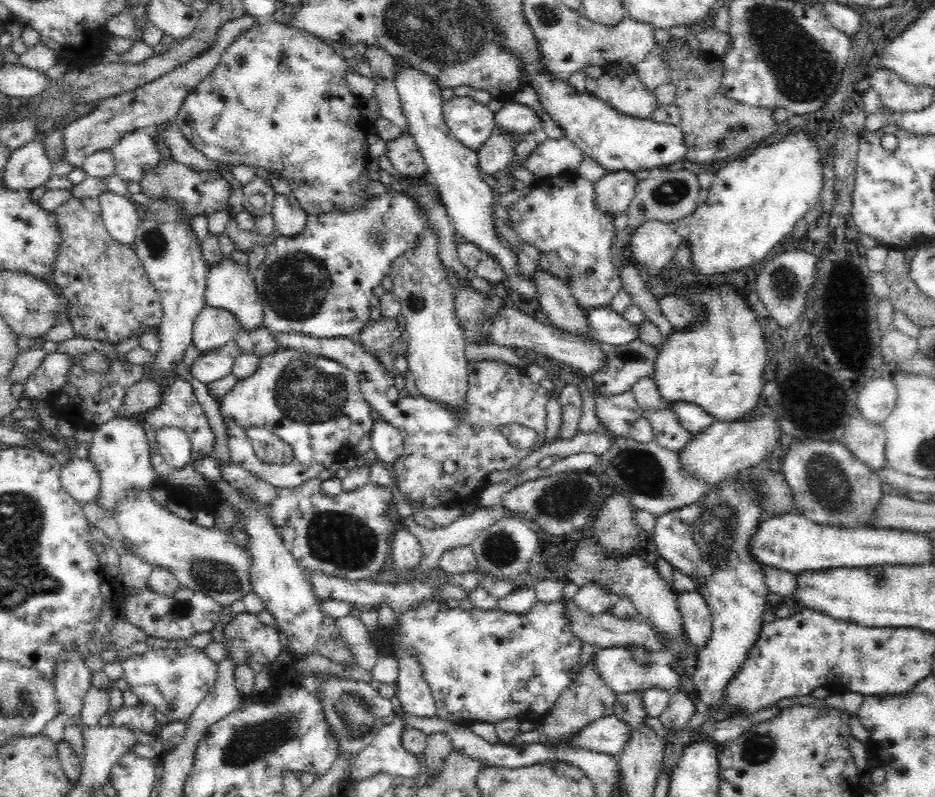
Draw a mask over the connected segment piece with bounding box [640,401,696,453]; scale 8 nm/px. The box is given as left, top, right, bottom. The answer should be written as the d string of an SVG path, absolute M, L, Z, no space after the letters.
M662 401L658 409L640 409L640 416L648 419L653 440L658 445L679 453L691 440L694 440L696 434L681 427L677 414L671 408L672 404Z

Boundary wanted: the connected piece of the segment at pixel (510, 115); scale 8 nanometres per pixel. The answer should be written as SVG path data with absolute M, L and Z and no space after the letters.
M505 100L505 105L494 114L493 122L495 128L519 134L533 134L544 128L543 122L530 107L508 100Z

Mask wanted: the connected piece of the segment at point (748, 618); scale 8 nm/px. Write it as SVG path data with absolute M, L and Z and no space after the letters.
M748 479L737 481L721 481L702 500L693 505L683 506L656 517L652 528L654 543L659 556L678 570L689 576L697 587L696 591L706 598L712 613L712 634L710 640L698 652L698 664L692 676L698 698L707 707L716 707L720 700L720 692L732 680L732 676L741 668L745 657L756 642L763 626L766 597L769 594L765 584L765 571L758 563L752 562L748 555L748 540L752 530L756 528L763 515L758 509L758 501L754 491L748 485Z

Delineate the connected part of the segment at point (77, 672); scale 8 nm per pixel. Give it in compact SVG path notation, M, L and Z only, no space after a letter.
M69 653L63 662L53 684L56 698L59 701L60 713L77 717L82 710L84 695L91 687L91 672L77 654Z

